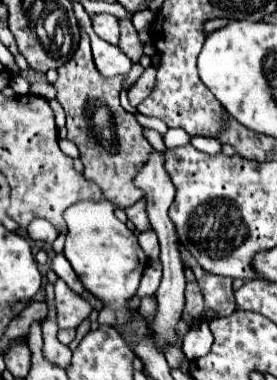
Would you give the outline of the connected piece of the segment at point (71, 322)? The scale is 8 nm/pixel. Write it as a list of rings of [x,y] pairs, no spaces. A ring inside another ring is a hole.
[[[65,281],[55,283],[55,305],[57,305],[57,325],[61,329],[77,329],[83,319],[89,317],[93,307],[75,291],[71,291]]]

